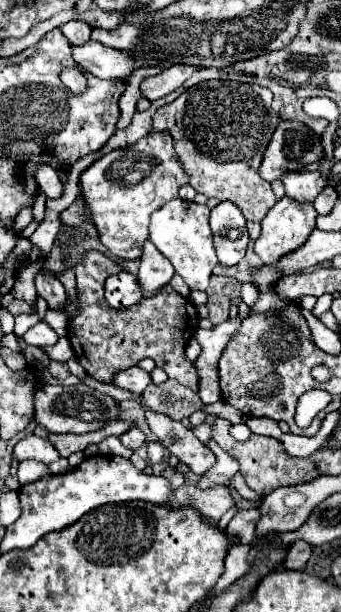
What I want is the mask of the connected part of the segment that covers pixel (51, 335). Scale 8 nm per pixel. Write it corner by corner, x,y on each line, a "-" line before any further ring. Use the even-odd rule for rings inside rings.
37,322
35,326
31,326
23,338
31,346
51,346
59,340
59,336
53,332
53,328
49,328
45,322

